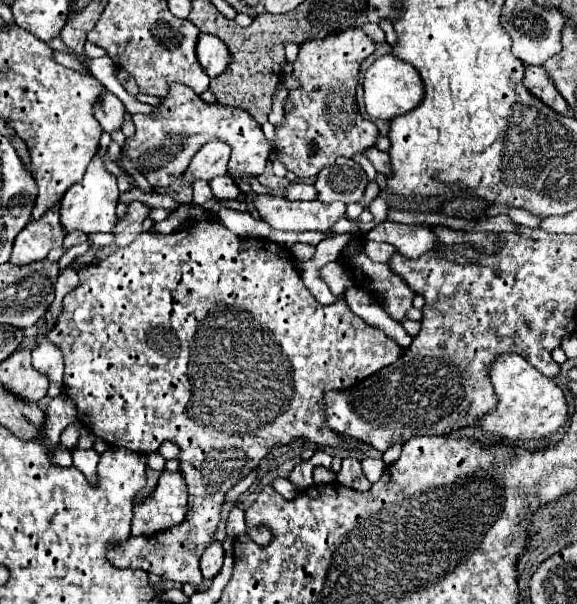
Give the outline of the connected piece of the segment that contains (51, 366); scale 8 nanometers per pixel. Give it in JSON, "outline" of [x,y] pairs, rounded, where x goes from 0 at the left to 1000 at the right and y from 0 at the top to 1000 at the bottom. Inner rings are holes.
{"outline":[[[81,556],[57,579],[61,583],[61,609],[85,623],[85,656],[102,656],[109,646],[109,589],[99,573],[92,573]]]}

